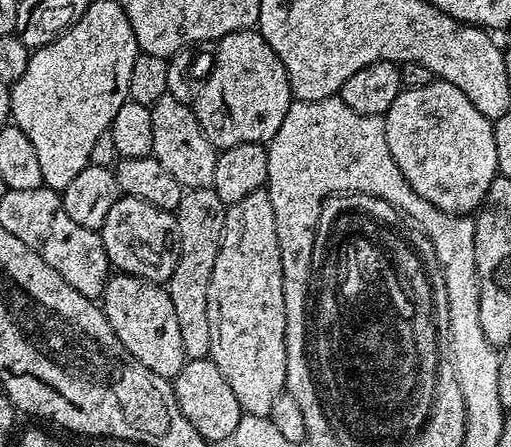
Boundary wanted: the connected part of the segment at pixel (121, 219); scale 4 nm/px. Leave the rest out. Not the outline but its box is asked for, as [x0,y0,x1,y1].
[101,195,179,285]

